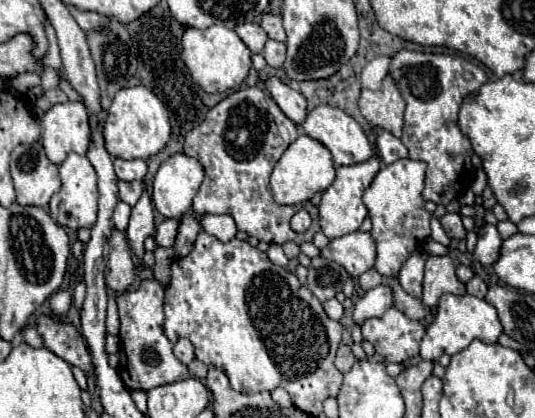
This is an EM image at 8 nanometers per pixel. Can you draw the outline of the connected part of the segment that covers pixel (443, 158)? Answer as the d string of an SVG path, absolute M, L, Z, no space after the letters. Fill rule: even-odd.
M399 51L391 59L389 75L399 85L399 91L407 103L401 141L409 149L411 159L427 163L423 199L435 201L437 205L449 205L453 199L465 193L473 181L473 147L469 137L465 137L465 133L459 129L459 109L469 95L481 89L487 75L481 67L463 59L461 55L417 51ZM465 71L469 71L473 79L467 81L463 77Z

